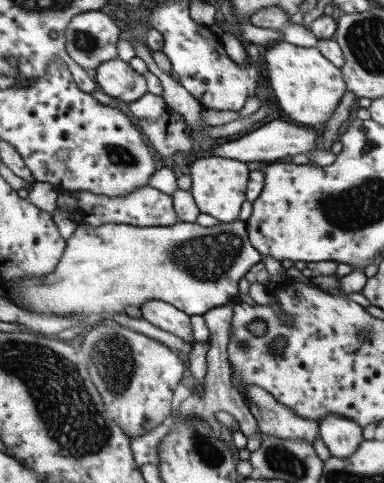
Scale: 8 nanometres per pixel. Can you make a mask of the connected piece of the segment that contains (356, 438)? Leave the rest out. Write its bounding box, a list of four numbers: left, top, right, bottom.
[317,414,363,457]

